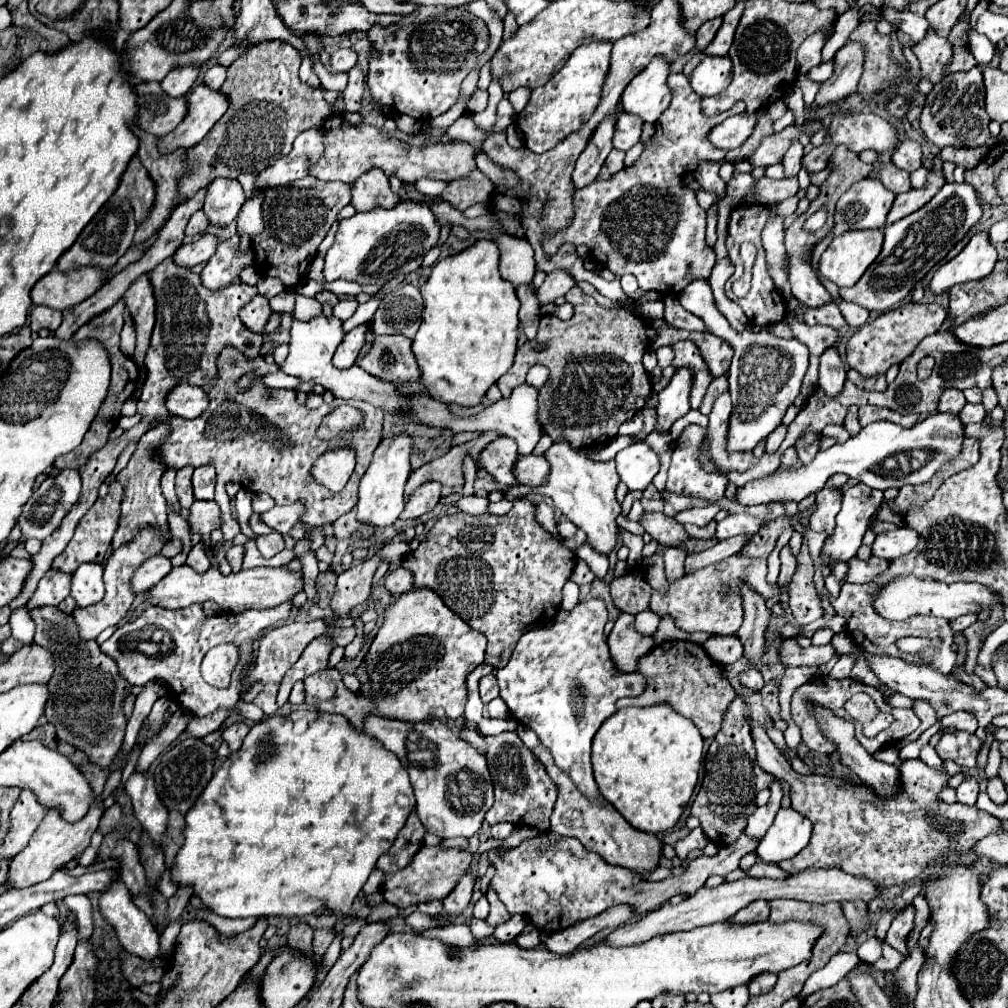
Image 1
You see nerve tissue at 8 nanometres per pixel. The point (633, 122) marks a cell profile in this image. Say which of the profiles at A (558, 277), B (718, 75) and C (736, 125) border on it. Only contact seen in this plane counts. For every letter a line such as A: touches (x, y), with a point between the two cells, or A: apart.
A: apart
B: apart
C: apart

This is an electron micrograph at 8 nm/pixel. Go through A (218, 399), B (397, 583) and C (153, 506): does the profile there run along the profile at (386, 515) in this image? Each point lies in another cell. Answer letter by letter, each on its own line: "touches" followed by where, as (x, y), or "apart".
A: touches (363, 475)
B: apart
C: apart

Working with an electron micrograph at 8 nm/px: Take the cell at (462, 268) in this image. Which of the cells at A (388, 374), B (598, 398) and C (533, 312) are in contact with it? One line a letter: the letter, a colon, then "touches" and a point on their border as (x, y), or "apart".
A: touches (415, 358)
B: touches (510, 368)
C: touches (519, 307)

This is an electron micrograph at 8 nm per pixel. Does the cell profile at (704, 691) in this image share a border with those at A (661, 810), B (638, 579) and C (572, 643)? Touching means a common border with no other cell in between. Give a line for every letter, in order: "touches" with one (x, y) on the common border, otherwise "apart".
A: touches (673, 710)
B: apart
C: touches (637, 695)

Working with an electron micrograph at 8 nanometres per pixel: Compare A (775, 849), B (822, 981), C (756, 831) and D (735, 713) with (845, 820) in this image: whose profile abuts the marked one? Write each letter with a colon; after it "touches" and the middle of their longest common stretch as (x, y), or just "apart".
A: touches (808, 840)
B: apart
C: touches (780, 780)
D: touches (755, 751)

